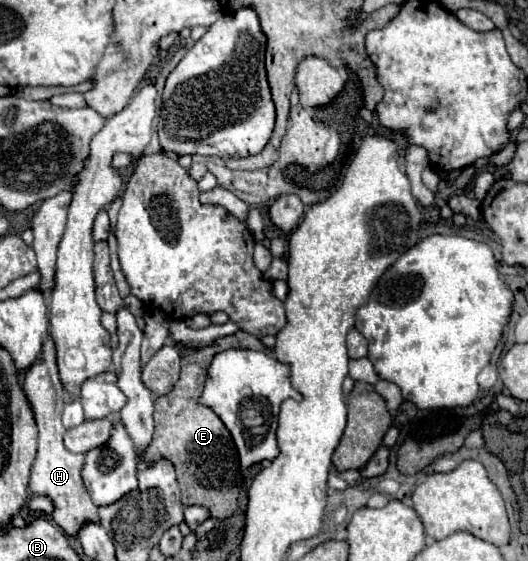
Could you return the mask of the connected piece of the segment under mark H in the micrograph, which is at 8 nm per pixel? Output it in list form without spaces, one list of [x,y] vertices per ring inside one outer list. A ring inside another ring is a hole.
[[[51,336],[45,338],[41,348],[41,358],[31,364],[31,368],[23,376],[23,390],[31,402],[37,428],[39,428],[39,450],[35,464],[31,468],[31,480],[29,488],[35,494],[49,496],[55,502],[53,520],[65,530],[67,536],[77,538],[77,530],[85,526],[85,522],[97,522],[97,506],[91,502],[83,480],[81,480],[81,466],[85,462],[85,454],[73,454],[63,446],[63,434],[65,426],[61,424],[61,410],[65,406],[65,390],[61,386],[59,374],[57,374],[57,362],[55,362],[55,342]]]

